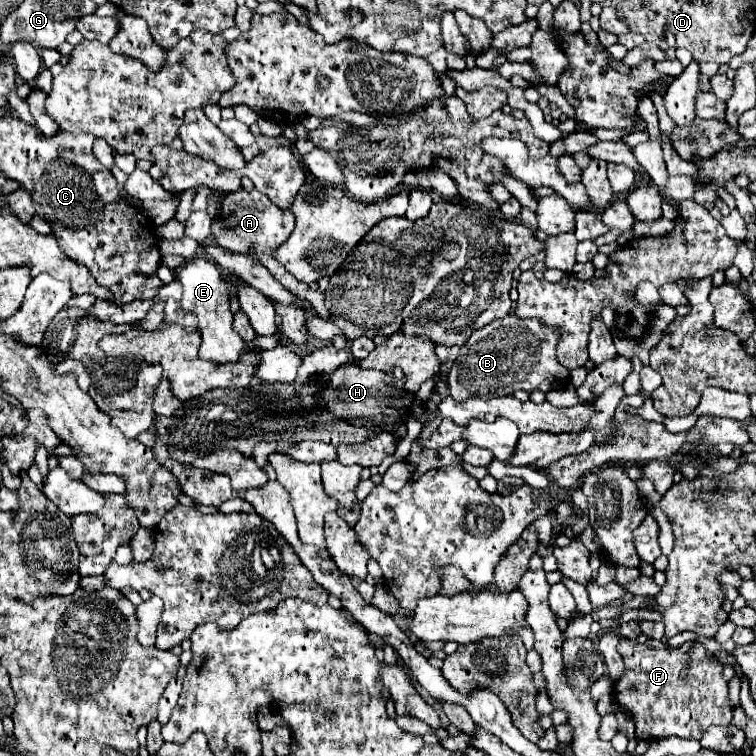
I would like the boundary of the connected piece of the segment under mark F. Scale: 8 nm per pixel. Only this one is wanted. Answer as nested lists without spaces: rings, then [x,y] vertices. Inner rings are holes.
[[[621,639],[617,645],[625,661],[625,673],[615,681],[615,699],[635,717],[637,739],[683,737],[701,739],[711,725],[729,725],[733,709],[727,699],[727,681],[721,675],[721,665],[705,655],[705,646],[687,641],[680,647],[670,647],[659,639],[637,643]]]

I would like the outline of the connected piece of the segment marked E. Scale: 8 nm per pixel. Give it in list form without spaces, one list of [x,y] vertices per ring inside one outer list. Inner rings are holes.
[[[207,259],[187,261],[181,267],[177,279],[183,283],[183,297],[181,297],[179,307],[183,309],[183,313],[193,313],[199,319],[199,333],[201,333],[199,359],[211,361],[217,365],[237,363],[241,359],[241,355],[248,349],[258,347],[262,350],[271,350],[279,345],[277,335],[273,335],[273,337],[257,336],[252,341],[243,341],[239,337],[239,333],[233,329],[233,313],[229,311],[229,295],[227,295],[225,281],[221,279],[219,267],[215,267],[211,261],[207,261]]]

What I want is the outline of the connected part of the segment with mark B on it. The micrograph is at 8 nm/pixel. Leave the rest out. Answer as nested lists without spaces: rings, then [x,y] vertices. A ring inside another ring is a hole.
[[[507,315],[491,321],[469,337],[453,361],[447,379],[451,397],[455,401],[491,399],[513,395],[519,389],[539,389],[547,393],[551,389],[565,387],[569,383],[569,369],[561,367],[557,361],[557,341],[559,335],[553,329],[543,327],[539,319],[519,319],[515,315]]]

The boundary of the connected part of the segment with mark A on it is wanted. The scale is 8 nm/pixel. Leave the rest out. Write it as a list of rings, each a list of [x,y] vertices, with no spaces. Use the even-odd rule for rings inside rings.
[[[239,189],[233,193],[225,193],[211,217],[211,235],[215,245],[241,255],[255,255],[253,259],[259,261],[261,253],[275,253],[275,249],[287,239],[287,231],[293,229],[295,215],[289,209],[279,209],[269,201],[267,195],[259,193],[257,189],[247,191]]]

